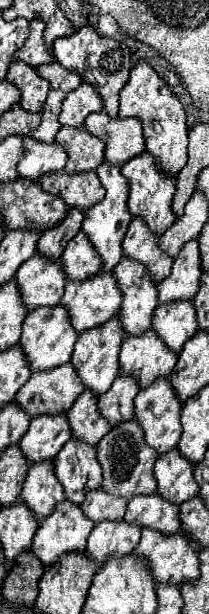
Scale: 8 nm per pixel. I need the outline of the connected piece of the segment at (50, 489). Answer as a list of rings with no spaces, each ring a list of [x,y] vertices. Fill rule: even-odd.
[[[39,462],[29,468],[21,490],[21,500],[25,500],[25,504],[33,510],[37,522],[47,518],[47,514],[53,514],[57,502],[65,500],[53,472],[53,462]]]

